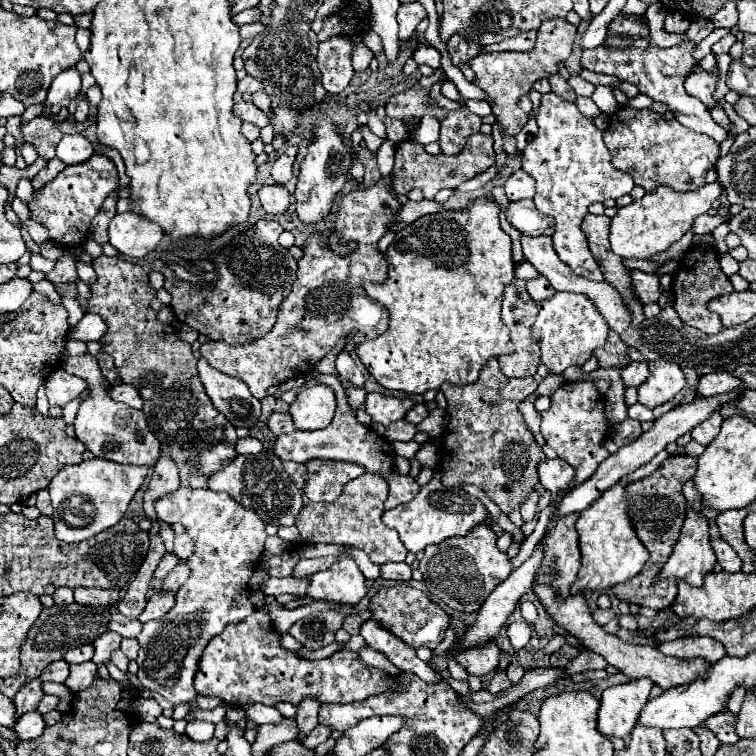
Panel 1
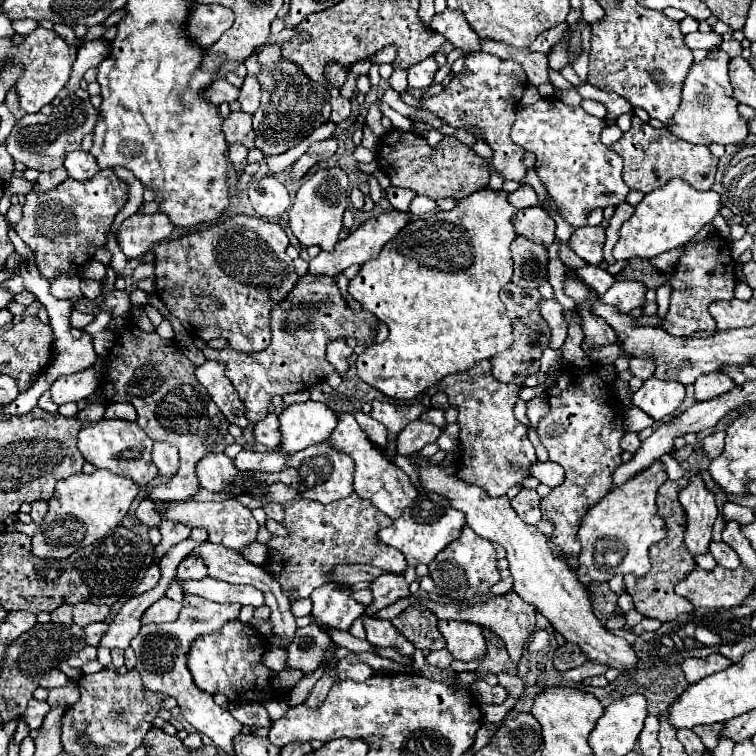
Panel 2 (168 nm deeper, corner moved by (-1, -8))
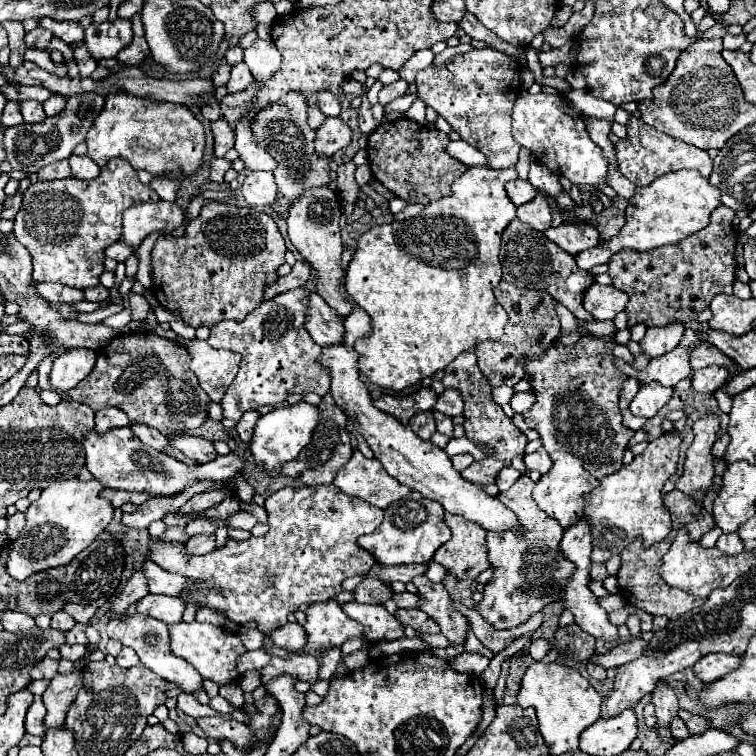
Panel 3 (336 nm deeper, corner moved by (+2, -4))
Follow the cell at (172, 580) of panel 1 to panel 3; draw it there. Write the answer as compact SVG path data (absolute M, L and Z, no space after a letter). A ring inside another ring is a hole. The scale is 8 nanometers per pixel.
M214 533L212 535L192 535L186 543L188 551L192 555L204 555L208 551L212 551L216 545L214 545Z

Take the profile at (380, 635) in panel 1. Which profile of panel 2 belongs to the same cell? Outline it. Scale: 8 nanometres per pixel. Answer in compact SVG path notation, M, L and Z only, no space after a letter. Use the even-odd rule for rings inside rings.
M367 617L365 619L365 631L367 631L367 641L373 647L393 647L397 649L403 657L413 659L413 645L397 631L393 629L391 621L385 619L375 619L375 617Z

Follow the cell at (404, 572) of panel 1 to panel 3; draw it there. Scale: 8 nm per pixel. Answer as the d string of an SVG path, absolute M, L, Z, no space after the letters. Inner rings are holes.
M364 577L364 581L354 589L354 599L358 603L378 605L378 603L386 603L390 597L392 597L392 591L382 581L370 579L370 577Z

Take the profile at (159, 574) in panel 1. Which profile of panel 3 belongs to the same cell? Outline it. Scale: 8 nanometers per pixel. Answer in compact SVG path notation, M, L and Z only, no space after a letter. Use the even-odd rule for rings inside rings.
M136 571L136 573L128 579L128 583L124 585L122 593L114 599L110 611L112 611L112 613L124 613L130 605L134 605L136 601L140 601L144 595L148 595L146 577L144 577L140 571Z

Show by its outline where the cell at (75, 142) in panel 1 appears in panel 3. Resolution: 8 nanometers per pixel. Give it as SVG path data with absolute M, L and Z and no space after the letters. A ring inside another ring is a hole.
M72 155L70 157L70 167L72 167L72 177L76 177L76 179L90 181L90 179L96 179L100 175L100 167L86 155L84 157Z

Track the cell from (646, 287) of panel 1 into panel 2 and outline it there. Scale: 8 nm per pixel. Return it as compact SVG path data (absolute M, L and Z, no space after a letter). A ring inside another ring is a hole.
M615 281L613 287L601 297L603 303L615 305L621 313L629 313L635 307L645 305L647 287L639 281Z

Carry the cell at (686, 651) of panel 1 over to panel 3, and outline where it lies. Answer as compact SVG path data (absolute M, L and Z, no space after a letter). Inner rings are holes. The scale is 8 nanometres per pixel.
M712 653L702 657L696 665L694 665L694 673L704 681L718 681L720 677L724 677L726 673L732 673L738 663L742 663L742 657L736 655L726 655L726 653Z

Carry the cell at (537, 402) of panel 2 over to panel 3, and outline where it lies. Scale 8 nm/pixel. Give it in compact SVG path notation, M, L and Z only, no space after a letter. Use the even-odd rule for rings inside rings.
M528 391L528 393L516 393L512 399L510 399L510 405L516 413L524 413L526 409L530 409L534 403L534 395Z

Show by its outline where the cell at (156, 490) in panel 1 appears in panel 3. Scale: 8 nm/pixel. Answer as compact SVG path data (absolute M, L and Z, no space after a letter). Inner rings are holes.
M130 423L130 429L140 437L140 441L142 441L144 445L148 445L148 447L152 447L152 449L162 451L164 447L168 447L168 439L166 439L162 433L158 433L158 431L154 431L152 427L148 427L148 425Z

